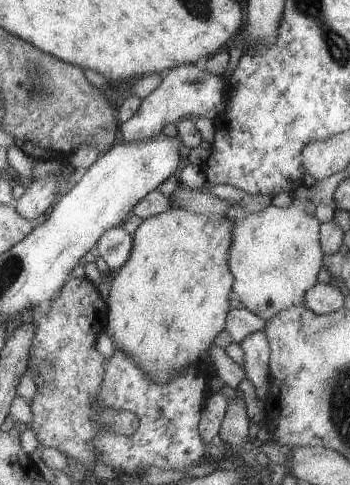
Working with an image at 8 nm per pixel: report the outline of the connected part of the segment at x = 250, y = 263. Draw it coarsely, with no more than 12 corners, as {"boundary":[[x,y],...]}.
{"boundary":[[298,204],[231,205],[232,296],[267,321],[303,304],[325,254]]}

